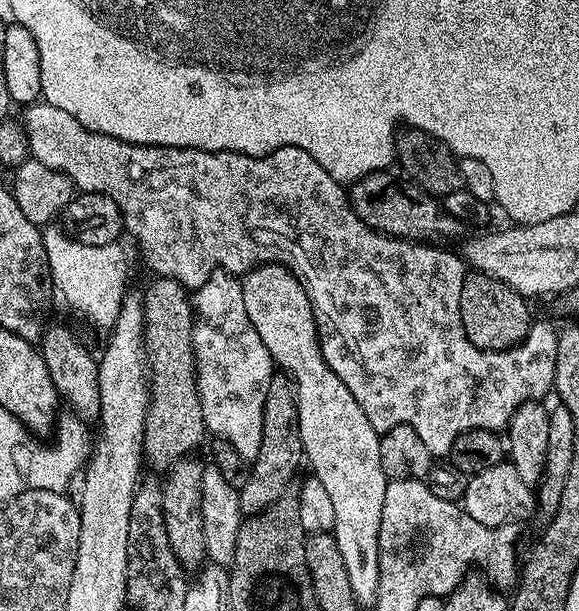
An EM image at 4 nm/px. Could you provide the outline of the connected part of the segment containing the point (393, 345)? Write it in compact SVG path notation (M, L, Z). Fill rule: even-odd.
M46 101L30 104L24 111L27 112L23 115L21 126L27 136L27 149L30 158L41 161L41 165L49 165L49 169L59 171L62 175L68 175L72 184L80 192L92 191L98 195L108 195L110 199L117 201L123 214L126 234L128 236L131 234L139 242L139 247L143 250L148 265L155 270L156 276L165 279L182 276L182 271L191 269L191 247L195 247L195 259L203 259L203 243L199 243L199 239L203 239L203 231L207 231L207 227L211 227L211 231L215 231L215 235L211 235L211 239L223 239L223 223L231 223L231 219L239 219L239 227L311 227L311 255L299 255L299 251L295 251L295 264L290 269L299 278L299 284L303 286L311 302L315 327L319 330L319 348L325 361L333 369L333 373L337 373L337 377L341 377L341 381L345 381L349 393L353 393L357 405L361 405L361 413L365 413L365 417L369 417L369 425L373 425L375 431L382 433L397 425L409 425L413 429L417 429L417 437L421 437L421 441L425 441L425 449L429 449L429 453L433 457L447 457L451 454L453 441L461 433L465 433L469 429L489 429L496 433L502 432L522 403L542 400L544 398L542 395L554 388L557 341L559 340L559 331L556 328L553 329L547 323L535 321L528 329L527 336L508 351L477 349L477 345L473 345L469 341L469 337L465 337L465 329L461 325L459 302L461 301L461 285L465 274L465 264L462 258L456 252L454 255L451 251L442 251L439 248L442 246L393 239L391 236L382 235L369 225L365 225L365 221L358 219L355 210L351 208L344 184L340 183L335 187L335 191L331 191L331 198L327 200L319 185L327 179L330 173L321 165L311 163L311 159L307 159L307 155L303 155L303 151L279 151L279 155L271 155L271 159L263 159L263 163L256 163L252 156L239 155L236 151L219 151L217 165L219 167L225 165L225 169L223 169L225 173L215 175L215 177L219 177L217 187L203 187L203 185L191 187L193 183L203 183L203 181L195 181L195 175L193 175L193 181L183 183L181 179L175 179L173 175L169 177L169 169L165 171L165 161L169 161L165 157L165 153L169 153L169 147L141 147L123 143L108 135L98 135L95 131L87 131L76 119L69 117L69 113L65 113L65 109Z

